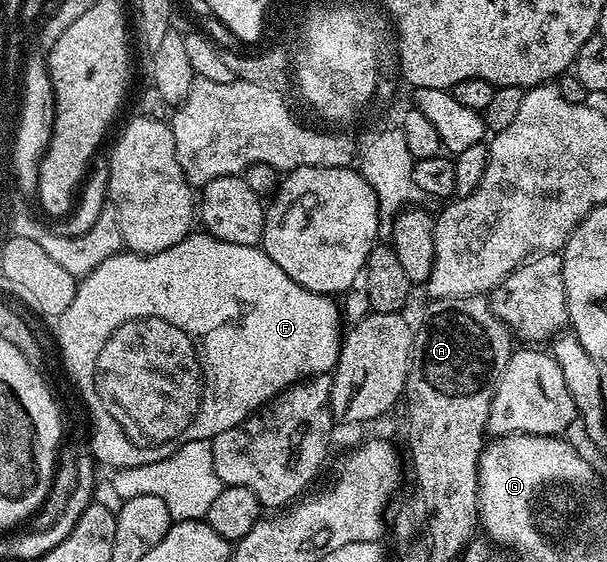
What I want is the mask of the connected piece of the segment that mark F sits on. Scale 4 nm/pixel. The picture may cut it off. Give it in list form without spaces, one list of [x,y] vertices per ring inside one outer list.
[[[202,230],[192,231],[190,236],[186,236],[181,242],[177,242],[177,246],[169,246],[169,250],[161,250],[152,256],[141,256],[138,252],[124,250],[113,258],[105,258],[105,262],[101,262],[101,266],[97,266],[97,270],[93,270],[89,275],[78,281],[73,294],[73,302],[69,302],[69,310],[65,310],[65,314],[57,317],[56,324],[59,325],[55,328],[55,336],[59,339],[59,352],[63,355],[63,364],[67,367],[68,374],[75,379],[75,384],[79,387],[80,394],[83,395],[83,404],[87,407],[88,414],[91,415],[91,445],[89,445],[91,455],[95,457],[100,465],[108,464],[111,470],[145,466],[149,462],[161,462],[172,456],[185,442],[214,440],[217,434],[221,434],[221,430],[229,430],[229,426],[237,426],[245,418],[249,418],[254,414],[262,404],[268,404],[276,394],[283,391],[284,388],[288,388],[289,385],[298,384],[299,381],[312,376],[322,376],[330,373],[339,361],[339,346],[342,344],[345,335],[344,325],[339,325],[339,308],[335,303],[336,301],[330,296],[322,296],[313,290],[305,290],[305,286],[297,286],[297,282],[293,282],[293,278],[289,278],[289,274],[285,274],[285,270],[281,270],[281,266],[277,266],[277,262],[273,262],[273,258],[269,258],[269,254],[265,254],[262,247],[237,246],[234,242],[221,242]]]

